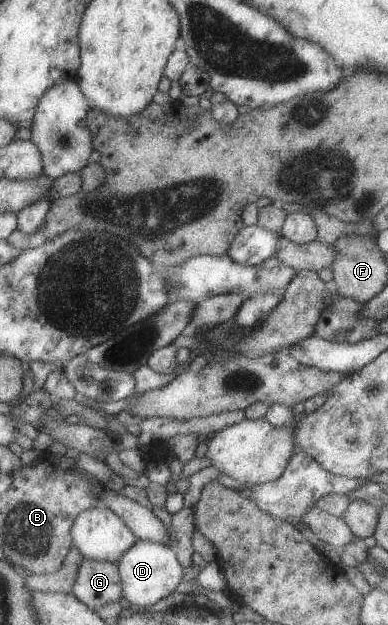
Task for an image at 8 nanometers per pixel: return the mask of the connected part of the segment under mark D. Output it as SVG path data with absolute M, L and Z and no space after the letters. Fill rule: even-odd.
M138 540L122 557L118 564L124 587L123 597L133 607L143 609L172 595L174 589L182 583L185 567L180 565L176 549L162 542Z

